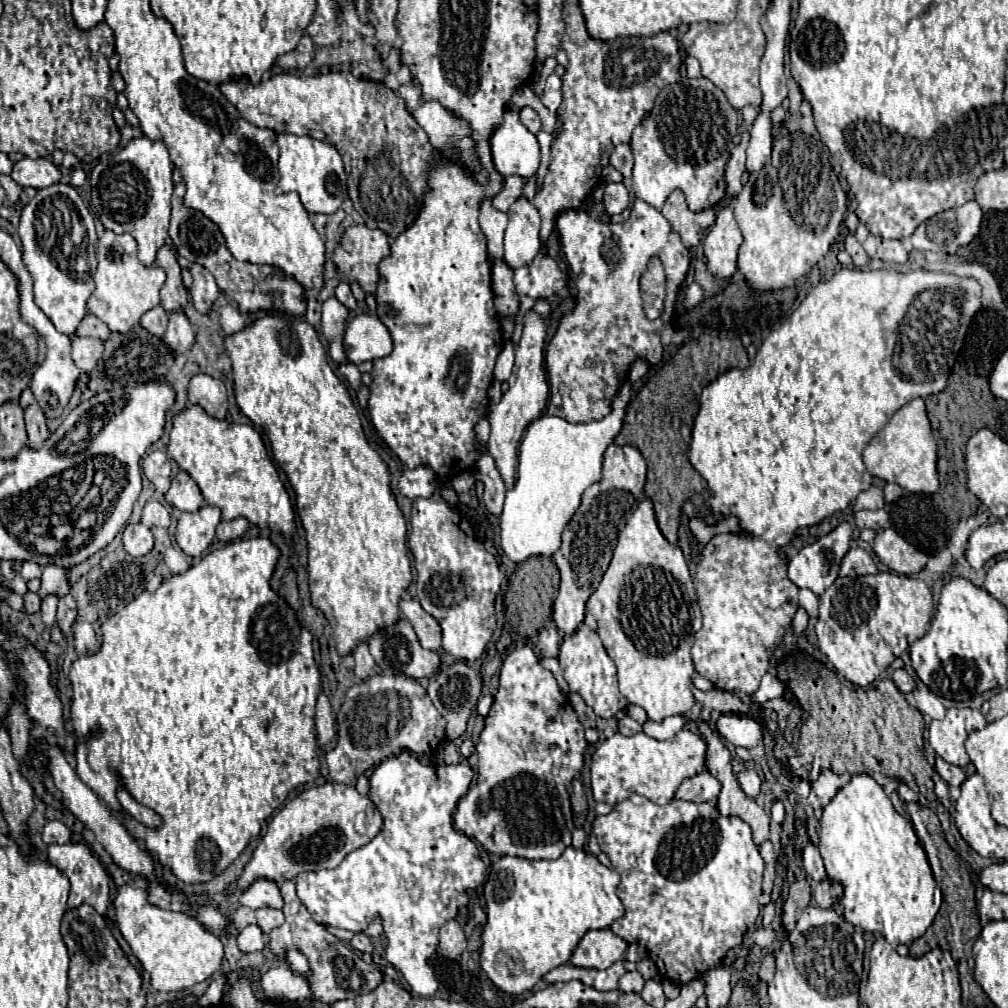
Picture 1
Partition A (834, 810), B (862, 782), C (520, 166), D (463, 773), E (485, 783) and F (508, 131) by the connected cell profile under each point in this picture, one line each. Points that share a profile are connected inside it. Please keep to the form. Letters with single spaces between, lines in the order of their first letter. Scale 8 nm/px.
A B
C F
D
E

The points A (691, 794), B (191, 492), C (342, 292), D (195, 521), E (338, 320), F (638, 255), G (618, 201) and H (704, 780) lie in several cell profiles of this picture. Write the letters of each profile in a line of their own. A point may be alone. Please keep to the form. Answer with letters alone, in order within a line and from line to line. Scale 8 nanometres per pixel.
A H
B
C
D
E
F
G

